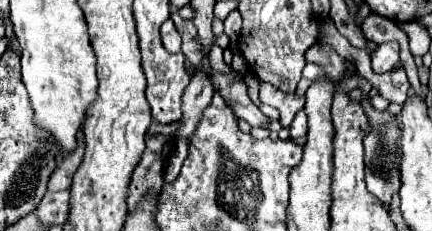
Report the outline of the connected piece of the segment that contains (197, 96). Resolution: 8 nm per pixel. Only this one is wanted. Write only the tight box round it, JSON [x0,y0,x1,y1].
[177,71,213,139]

